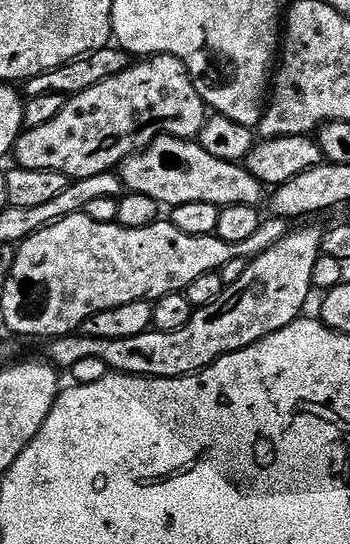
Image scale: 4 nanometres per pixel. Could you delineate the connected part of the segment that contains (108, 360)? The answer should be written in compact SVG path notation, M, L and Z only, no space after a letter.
M294 229L284 239L268 247L247 264L236 283L225 286L222 293L203 309L195 309L192 319L180 331L147 331L132 339L96 339L71 335L55 337L49 342L49 360L59 370L69 371L79 359L100 359L107 370L133 377L187 377L208 368L224 355L240 351L303 316L310 288L314 285L314 268L318 265L323 230Z

